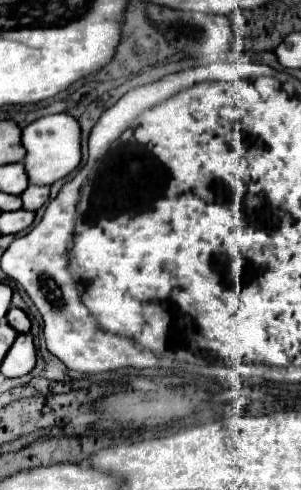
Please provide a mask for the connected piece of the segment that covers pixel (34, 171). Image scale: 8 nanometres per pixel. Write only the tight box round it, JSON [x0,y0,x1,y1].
[23,114,81,186]

